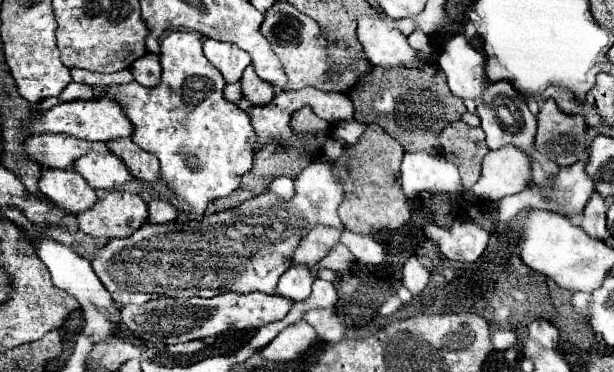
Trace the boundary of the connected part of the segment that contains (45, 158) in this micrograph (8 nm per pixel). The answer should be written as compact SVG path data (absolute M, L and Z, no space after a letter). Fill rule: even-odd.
M41 133L41 135L29 135L25 139L25 151L27 155L37 161L39 165L45 167L69 167L75 163L75 159L95 151L95 153L111 153L109 147L105 143L93 143L93 141L83 141L65 133L57 133L57 135L49 135L49 133Z

